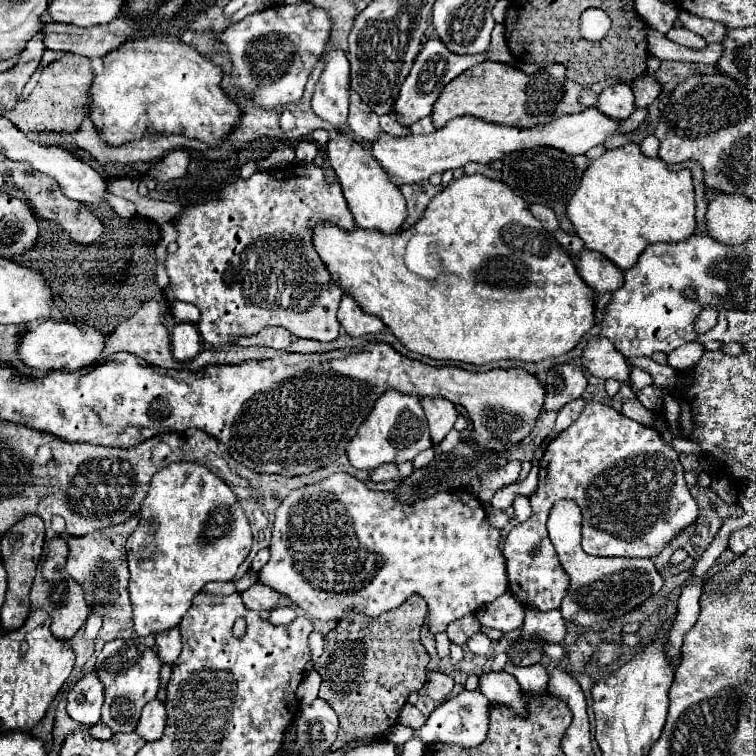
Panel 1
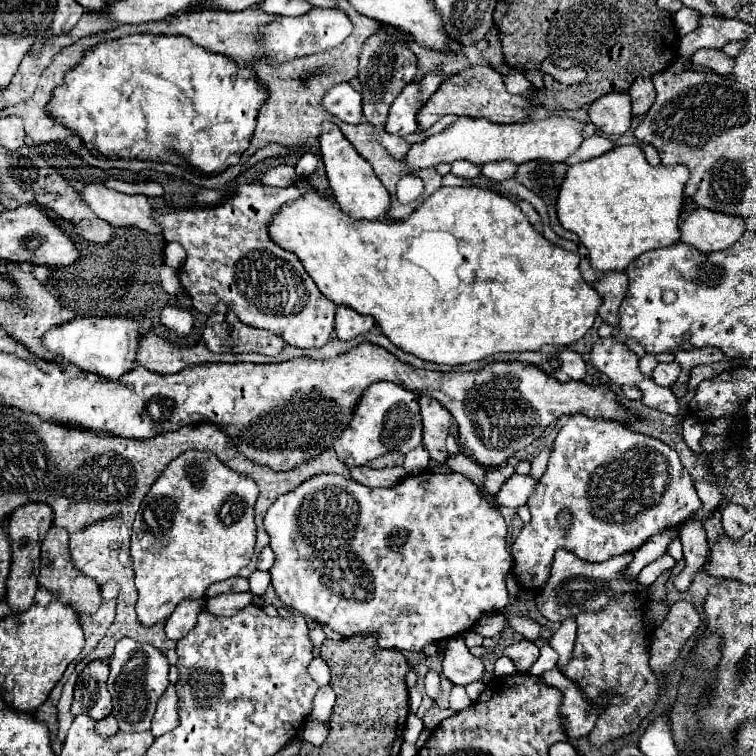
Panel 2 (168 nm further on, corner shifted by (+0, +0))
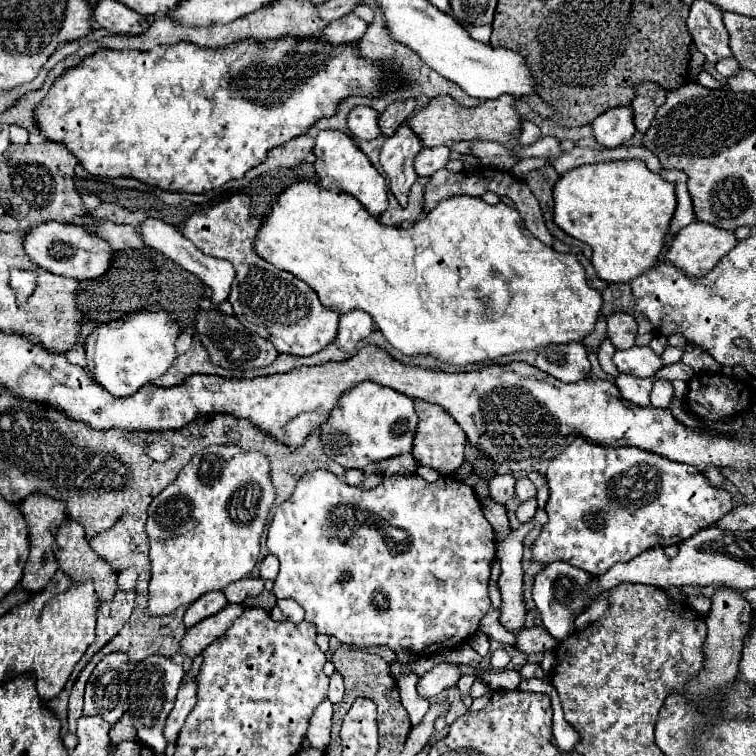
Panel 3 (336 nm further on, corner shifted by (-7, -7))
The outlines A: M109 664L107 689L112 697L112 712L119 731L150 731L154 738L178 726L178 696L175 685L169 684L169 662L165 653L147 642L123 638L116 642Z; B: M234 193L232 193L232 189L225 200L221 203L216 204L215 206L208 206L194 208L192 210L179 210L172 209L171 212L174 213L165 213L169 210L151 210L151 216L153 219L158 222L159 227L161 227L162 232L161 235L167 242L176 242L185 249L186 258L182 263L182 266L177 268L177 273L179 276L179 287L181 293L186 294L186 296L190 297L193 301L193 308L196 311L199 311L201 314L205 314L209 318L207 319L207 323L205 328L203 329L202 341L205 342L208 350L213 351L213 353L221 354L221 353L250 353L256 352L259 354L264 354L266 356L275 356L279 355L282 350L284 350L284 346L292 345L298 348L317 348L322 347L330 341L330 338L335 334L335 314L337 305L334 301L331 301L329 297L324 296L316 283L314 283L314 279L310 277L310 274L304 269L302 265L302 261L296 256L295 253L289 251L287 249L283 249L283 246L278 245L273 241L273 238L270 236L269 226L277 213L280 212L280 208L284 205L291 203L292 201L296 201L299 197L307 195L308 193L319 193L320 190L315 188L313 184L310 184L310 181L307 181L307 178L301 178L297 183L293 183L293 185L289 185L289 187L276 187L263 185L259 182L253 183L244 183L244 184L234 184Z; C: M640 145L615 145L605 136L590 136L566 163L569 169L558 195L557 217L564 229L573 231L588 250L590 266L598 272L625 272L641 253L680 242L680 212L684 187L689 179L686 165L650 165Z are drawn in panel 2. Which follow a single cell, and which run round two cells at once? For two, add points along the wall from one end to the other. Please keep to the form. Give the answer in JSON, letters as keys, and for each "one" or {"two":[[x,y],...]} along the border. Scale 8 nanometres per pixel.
{"A":{"two":[[168,683],[164,692],[155,702],[149,730]]},"B":{"two":[[209,316],[218,303],[225,304],[244,324],[270,330],[277,334],[286,344]]},"C":{"two":[[615,145],[602,154],[569,166]]}}

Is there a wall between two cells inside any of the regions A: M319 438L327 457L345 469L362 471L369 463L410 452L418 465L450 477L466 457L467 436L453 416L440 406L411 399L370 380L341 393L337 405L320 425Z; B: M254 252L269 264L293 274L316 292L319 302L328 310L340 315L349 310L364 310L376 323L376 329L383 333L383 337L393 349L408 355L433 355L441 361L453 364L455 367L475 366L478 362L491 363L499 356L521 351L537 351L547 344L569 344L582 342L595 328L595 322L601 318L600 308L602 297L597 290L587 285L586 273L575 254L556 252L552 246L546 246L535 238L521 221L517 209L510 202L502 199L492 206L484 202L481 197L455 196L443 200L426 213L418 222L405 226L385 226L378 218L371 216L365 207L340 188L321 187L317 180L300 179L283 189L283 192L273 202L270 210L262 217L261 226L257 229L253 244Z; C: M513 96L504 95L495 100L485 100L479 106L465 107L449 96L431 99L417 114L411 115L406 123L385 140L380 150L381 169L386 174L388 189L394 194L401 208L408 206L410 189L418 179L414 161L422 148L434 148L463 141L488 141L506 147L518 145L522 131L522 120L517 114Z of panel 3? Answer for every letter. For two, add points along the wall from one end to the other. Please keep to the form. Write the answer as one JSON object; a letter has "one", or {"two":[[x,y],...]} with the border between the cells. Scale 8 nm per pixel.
{"A":{"two":[[413,399],[412,404],[416,413],[417,423],[413,432],[412,452]]},"B":"one","C":{"two":[[406,123],[420,140],[422,147]]}}

